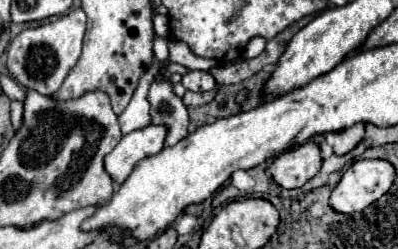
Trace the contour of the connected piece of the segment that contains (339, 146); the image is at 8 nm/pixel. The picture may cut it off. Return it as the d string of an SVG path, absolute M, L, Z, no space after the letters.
M357 123L349 129L343 129L343 131L337 131L337 133L327 133L325 139L333 147L335 155L345 155L363 139L363 135L365 135L365 125Z

